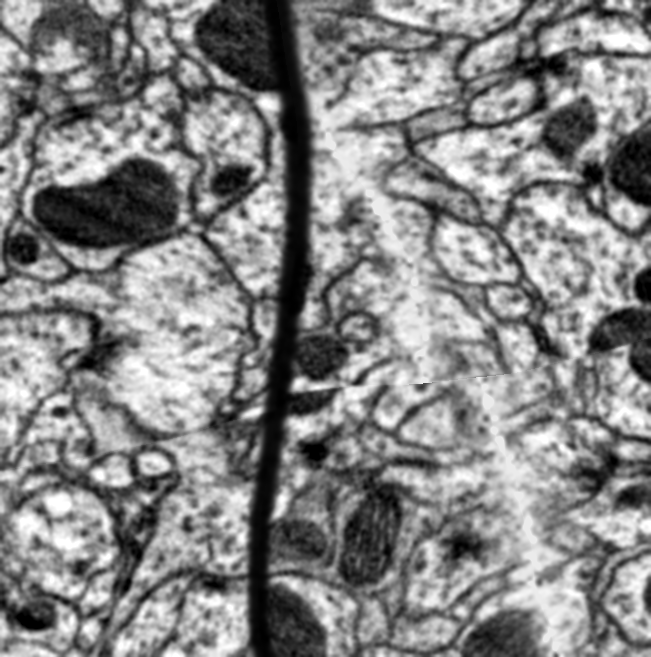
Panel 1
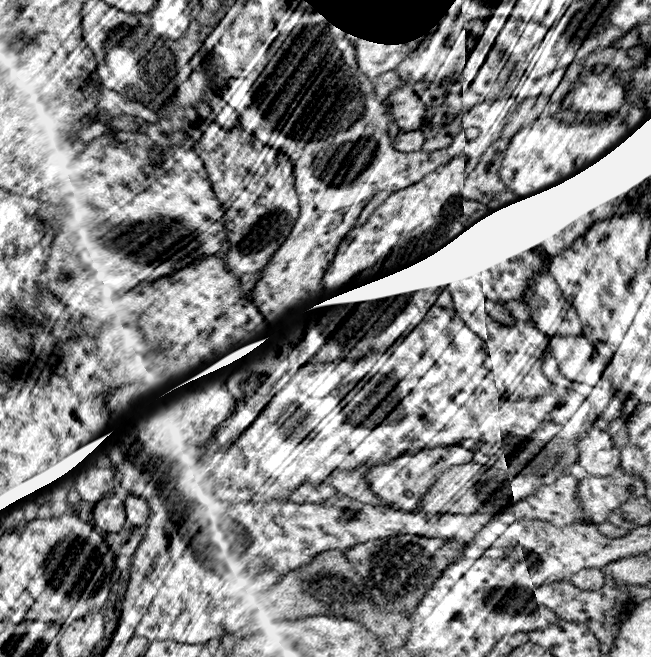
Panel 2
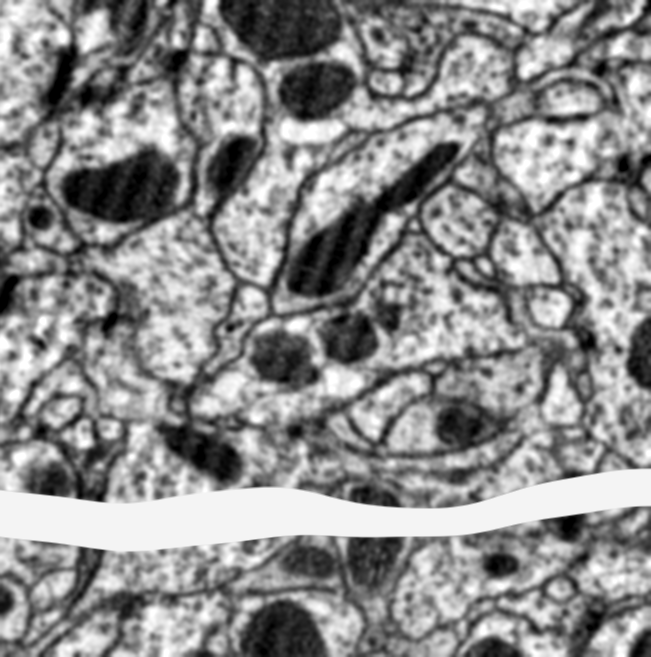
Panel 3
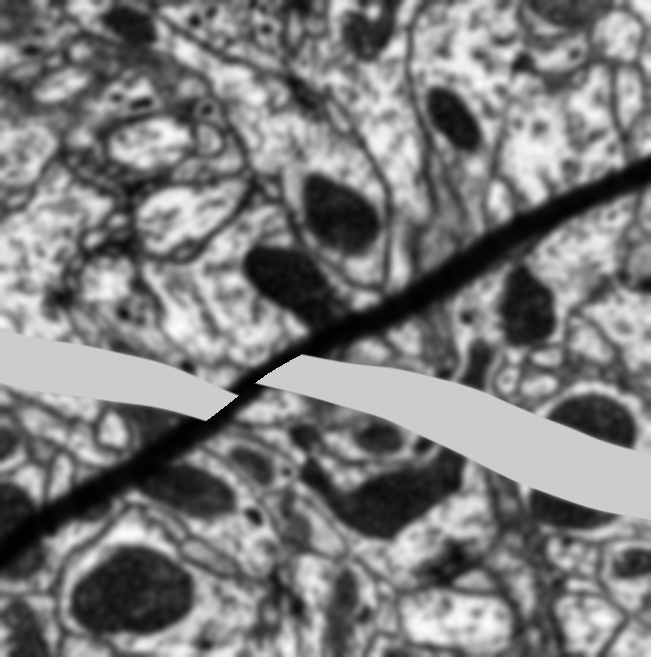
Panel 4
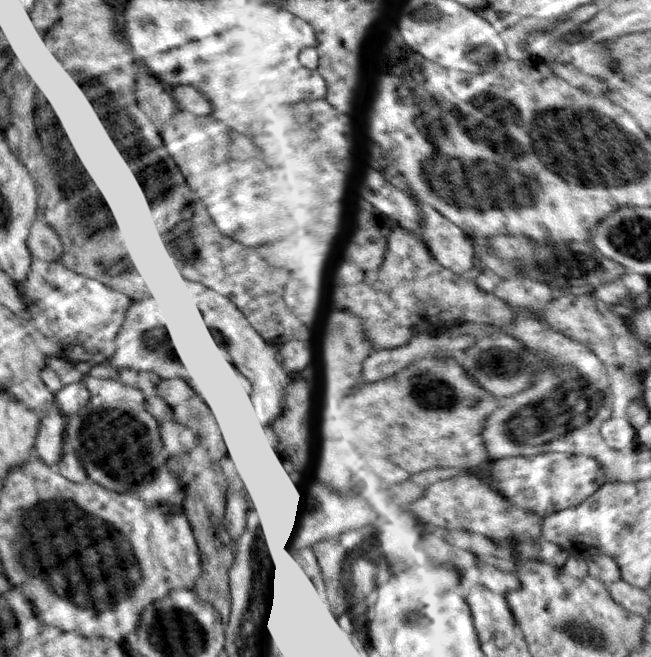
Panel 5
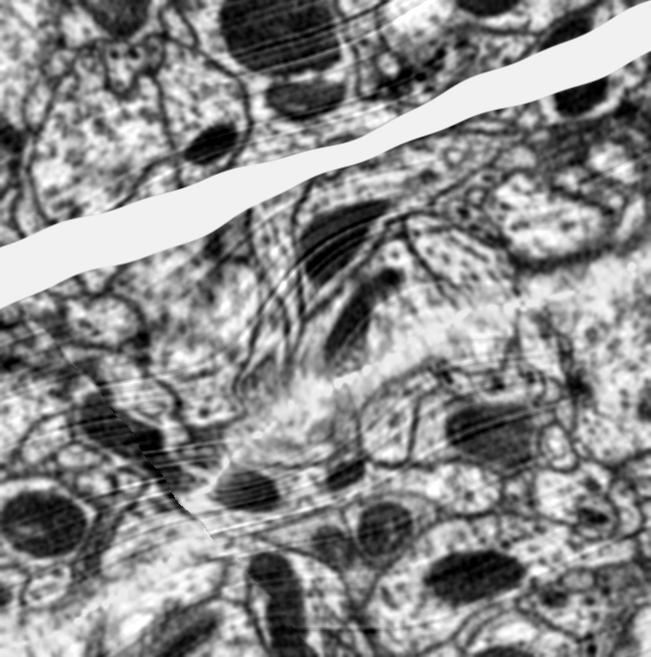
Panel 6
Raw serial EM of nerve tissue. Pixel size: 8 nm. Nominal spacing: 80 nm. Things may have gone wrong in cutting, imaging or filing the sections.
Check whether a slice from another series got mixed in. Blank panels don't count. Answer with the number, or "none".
5

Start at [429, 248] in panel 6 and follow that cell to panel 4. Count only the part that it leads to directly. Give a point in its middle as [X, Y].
[169, 215]

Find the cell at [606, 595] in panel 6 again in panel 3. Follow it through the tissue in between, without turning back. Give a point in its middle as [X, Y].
[580, 617]

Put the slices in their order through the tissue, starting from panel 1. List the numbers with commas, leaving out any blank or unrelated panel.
1, 3, 2, 6, 4

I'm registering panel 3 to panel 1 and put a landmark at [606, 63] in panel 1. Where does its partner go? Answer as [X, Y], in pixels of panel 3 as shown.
[642, 76]

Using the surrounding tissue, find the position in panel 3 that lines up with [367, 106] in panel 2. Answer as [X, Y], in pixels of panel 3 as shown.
[345, 30]

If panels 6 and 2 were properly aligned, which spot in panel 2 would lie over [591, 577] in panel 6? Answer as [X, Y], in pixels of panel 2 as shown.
[602, 571]

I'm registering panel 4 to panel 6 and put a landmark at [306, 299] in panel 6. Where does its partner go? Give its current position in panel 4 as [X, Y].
[386, 282]

